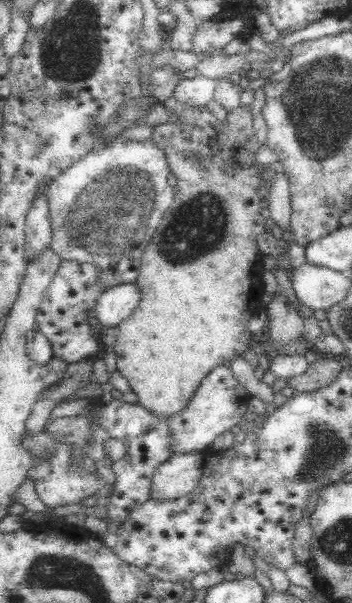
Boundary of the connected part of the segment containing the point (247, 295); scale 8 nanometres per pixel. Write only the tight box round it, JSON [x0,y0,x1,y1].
[113,97,269,418]

